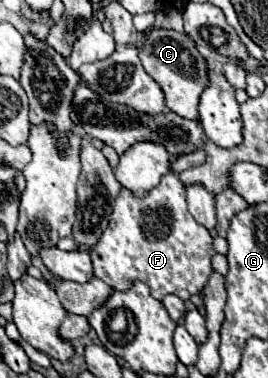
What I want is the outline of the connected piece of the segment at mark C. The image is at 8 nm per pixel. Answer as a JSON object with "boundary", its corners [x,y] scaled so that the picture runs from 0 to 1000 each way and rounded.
{"boundary":[[[560,79],[537,127],[522,132],[522,159],[537,185],[597,222],[619,254],[619,280],[701,317],[739,317],[739,259],[761,243],[776,206],[776,175],[761,148],[731,132],[724,111],[694,90],[664,90],[649,79]]]}

